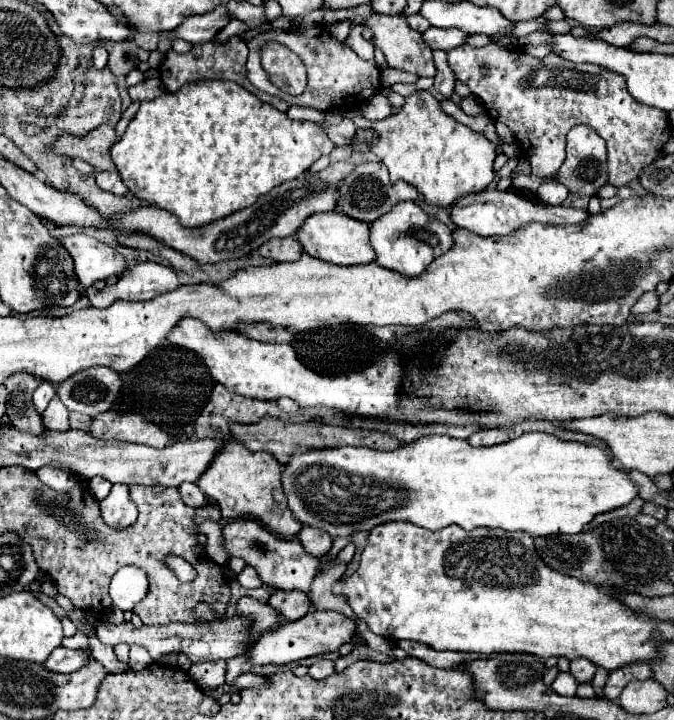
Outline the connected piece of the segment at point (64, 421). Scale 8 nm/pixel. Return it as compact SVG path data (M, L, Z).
M53 397L47 409L42 413L46 428L53 431L65 432L69 430L69 409L61 403L61 399Z

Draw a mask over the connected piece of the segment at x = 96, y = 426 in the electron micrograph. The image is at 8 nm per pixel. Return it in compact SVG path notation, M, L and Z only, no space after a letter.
M105 411L97 415L91 423L91 433L99 439L119 439L127 443L143 443L149 447L165 447L169 443L169 435L161 431L157 425L147 421L145 417L133 411Z

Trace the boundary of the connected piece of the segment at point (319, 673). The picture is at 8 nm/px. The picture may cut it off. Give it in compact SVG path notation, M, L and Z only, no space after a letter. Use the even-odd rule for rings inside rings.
M319 659L317 663L313 663L309 667L309 675L313 679L325 679L329 675L335 673L335 661L327 661L327 659Z

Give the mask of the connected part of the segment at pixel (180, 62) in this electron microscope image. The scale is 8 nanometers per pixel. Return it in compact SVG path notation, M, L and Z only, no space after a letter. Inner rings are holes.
M229 37L227 43L219 43L219 41L211 39L207 43L193 45L193 49L183 53L183 55L179 55L175 51L167 51L165 61L161 63L161 81L163 81L167 91L177 91L189 81L197 81L197 79L225 79L225 81L239 83L241 87L245 87L247 91L257 95L259 93L257 87L253 87L249 83L249 79L247 79L245 63L247 63L247 43L241 37Z

